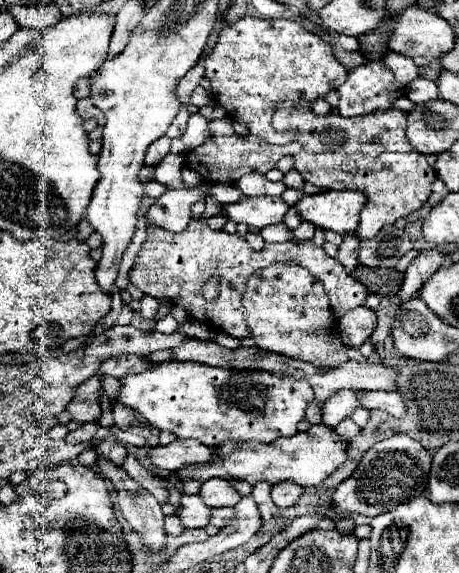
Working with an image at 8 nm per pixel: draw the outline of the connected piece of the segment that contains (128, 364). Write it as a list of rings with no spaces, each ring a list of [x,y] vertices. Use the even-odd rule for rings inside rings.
[[[119,356],[119,358],[111,358],[107,362],[103,362],[103,366],[97,370],[97,374],[107,374],[107,376],[123,376],[123,372],[127,372],[127,368],[143,368],[143,364],[149,364],[145,358],[141,356]]]

